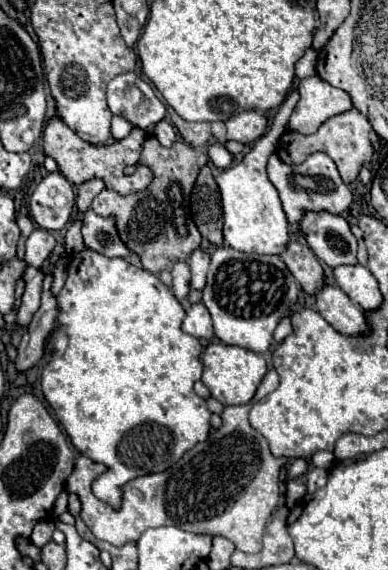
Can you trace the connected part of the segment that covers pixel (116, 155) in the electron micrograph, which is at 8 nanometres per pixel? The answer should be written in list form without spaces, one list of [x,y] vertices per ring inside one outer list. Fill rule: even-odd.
[[[56,114],[56,116],[52,116],[48,120],[42,138],[44,138],[44,154],[56,160],[60,174],[74,186],[80,186],[80,184],[84,184],[88,180],[100,178],[100,180],[104,180],[106,188],[110,188],[110,190],[114,190],[118,194],[132,194],[132,192],[146,190],[146,186],[150,186],[150,182],[154,178],[152,170],[146,164],[140,164],[140,152],[142,152],[144,140],[146,140],[146,132],[140,130],[140,128],[132,128],[132,132],[126,138],[114,140],[110,146],[108,144],[94,146],[94,144],[78,138],[66,126],[66,122],[62,122],[62,118],[58,118],[58,114]],[[126,164],[138,166],[132,176],[124,174]]]

